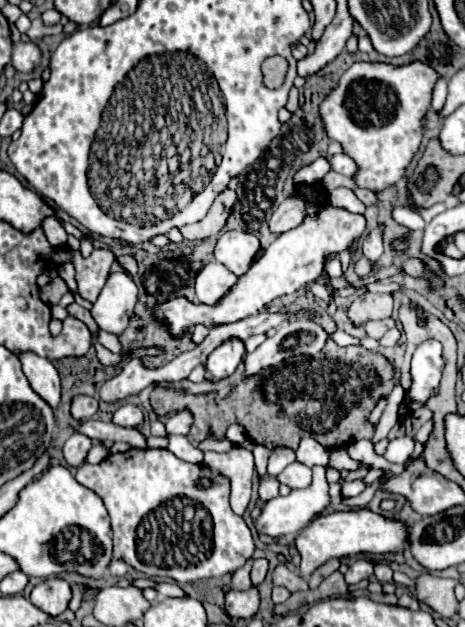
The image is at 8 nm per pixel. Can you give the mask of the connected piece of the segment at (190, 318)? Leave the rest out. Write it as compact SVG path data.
M320 182L316 184L300 184L292 192L292 196L302 198L306 202L306 216L304 222L284 234L280 234L262 254L250 270L238 280L238 284L216 304L216 308L208 304L192 304L184 298L174 298L170 302L164 302L156 306L154 316L158 318L168 318L170 330L174 336L182 336L184 332L190 330L190 326L204 324L210 326L214 324L226 324L226 322L236 322L242 318L248 318L252 314L258 314L266 304L270 304L278 296L292 294L300 290L302 286L318 280L322 276L324 264L330 254L340 254L346 248L352 246L356 238L360 238L366 230L366 218L362 214L352 214L344 208L332 208L328 204L328 196L324 192L324 186Z

